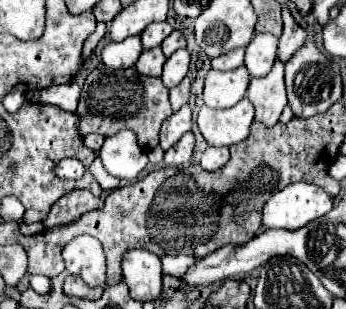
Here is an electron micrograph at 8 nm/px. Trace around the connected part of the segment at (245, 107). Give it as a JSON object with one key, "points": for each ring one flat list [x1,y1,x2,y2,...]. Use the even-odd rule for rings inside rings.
{"points":[[243,98,239,104,227,110,213,110,203,106,199,110,197,124,209,146,233,146,249,136,253,116,253,104]]}

